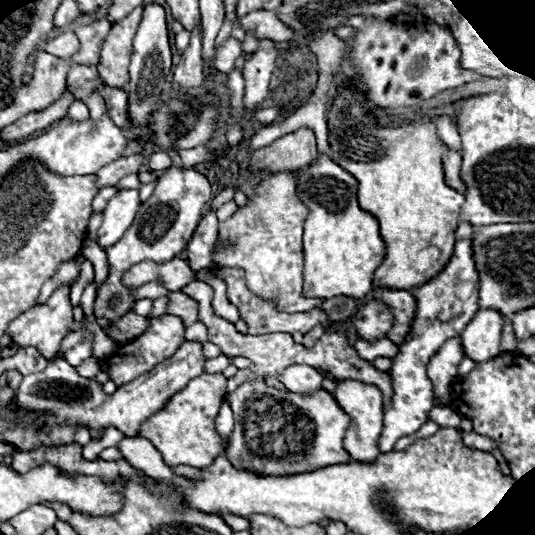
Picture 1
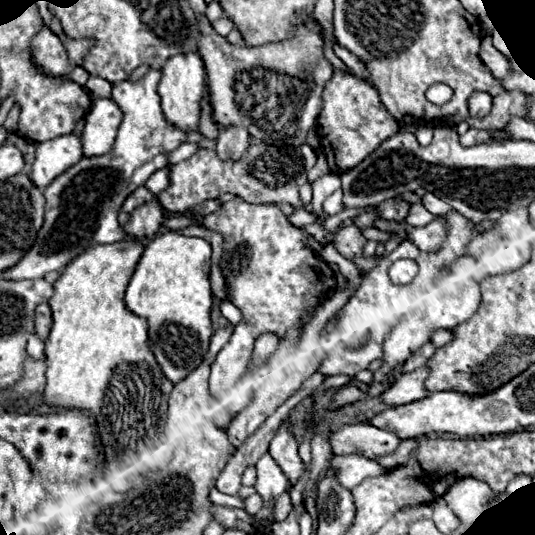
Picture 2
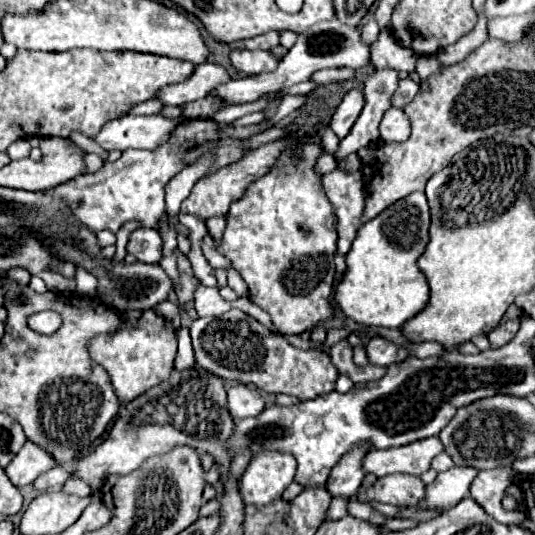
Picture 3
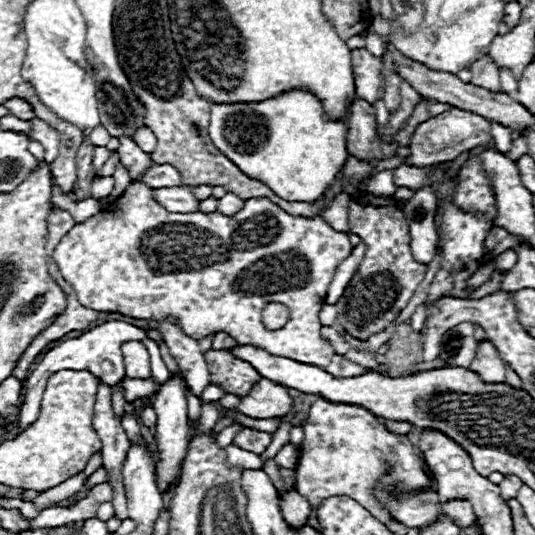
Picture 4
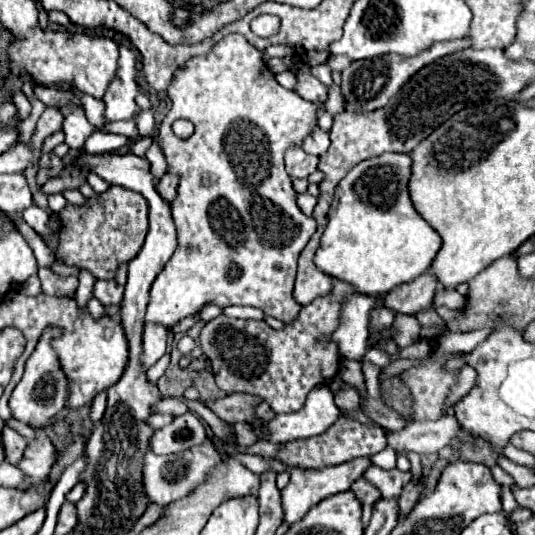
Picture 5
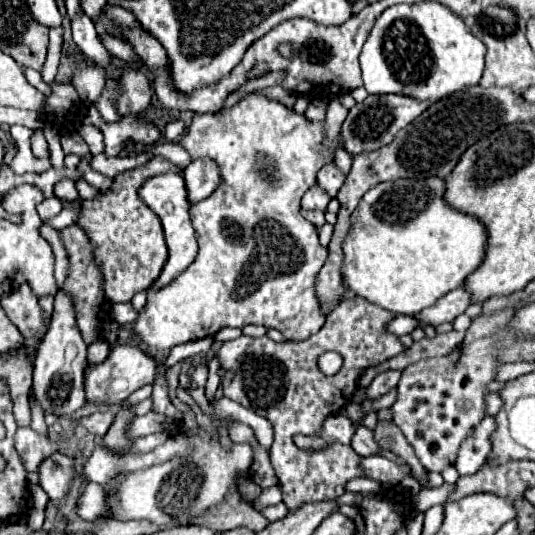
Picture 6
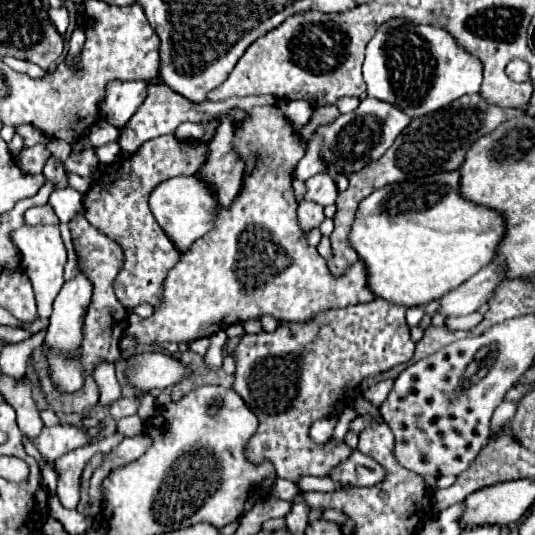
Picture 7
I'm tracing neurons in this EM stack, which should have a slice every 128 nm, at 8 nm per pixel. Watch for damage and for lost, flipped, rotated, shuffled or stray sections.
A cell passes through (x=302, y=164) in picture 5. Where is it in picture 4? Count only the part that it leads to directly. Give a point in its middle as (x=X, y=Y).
(x=180, y=199)

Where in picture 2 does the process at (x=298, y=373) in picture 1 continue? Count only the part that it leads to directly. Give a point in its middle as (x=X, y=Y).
(x=230, y=144)

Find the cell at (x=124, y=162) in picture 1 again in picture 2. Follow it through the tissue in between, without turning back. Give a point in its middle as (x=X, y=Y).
(x=407, y=388)

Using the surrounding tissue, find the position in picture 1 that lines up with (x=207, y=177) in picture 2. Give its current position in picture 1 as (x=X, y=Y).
(x=328, y=355)

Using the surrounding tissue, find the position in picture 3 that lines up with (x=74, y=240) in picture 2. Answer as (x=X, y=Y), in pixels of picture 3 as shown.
(x=437, y=373)

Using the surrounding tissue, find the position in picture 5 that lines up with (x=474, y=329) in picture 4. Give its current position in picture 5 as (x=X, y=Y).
(x=207, y=452)

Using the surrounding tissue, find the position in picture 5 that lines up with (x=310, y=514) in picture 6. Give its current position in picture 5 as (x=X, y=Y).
(x=310, y=492)

